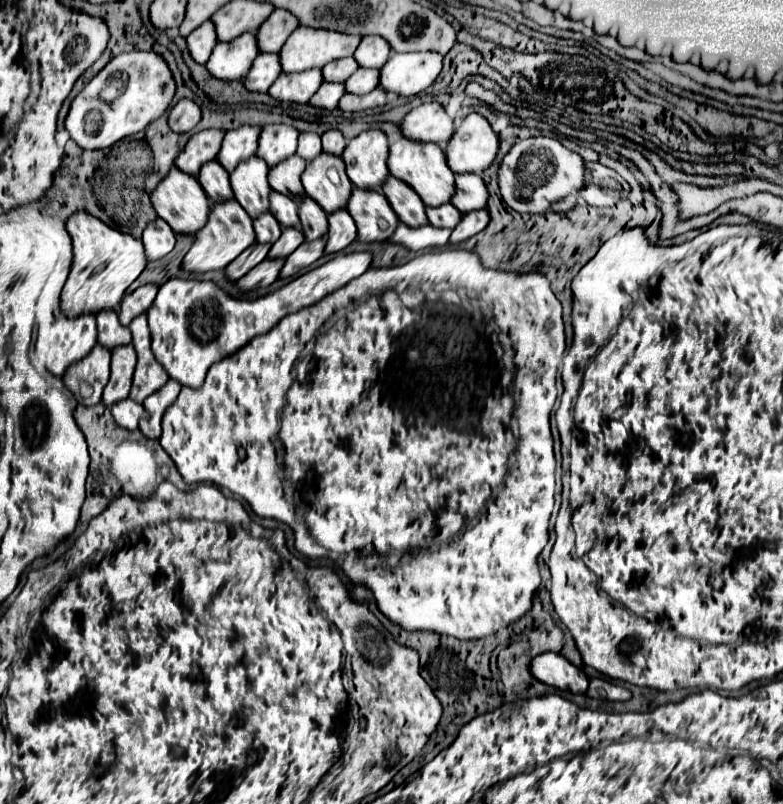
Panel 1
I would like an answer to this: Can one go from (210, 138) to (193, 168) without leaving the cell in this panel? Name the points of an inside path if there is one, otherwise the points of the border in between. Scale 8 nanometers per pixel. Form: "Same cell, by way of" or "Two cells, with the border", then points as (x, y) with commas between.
Same cell, by way of (198, 143), (194, 155)

